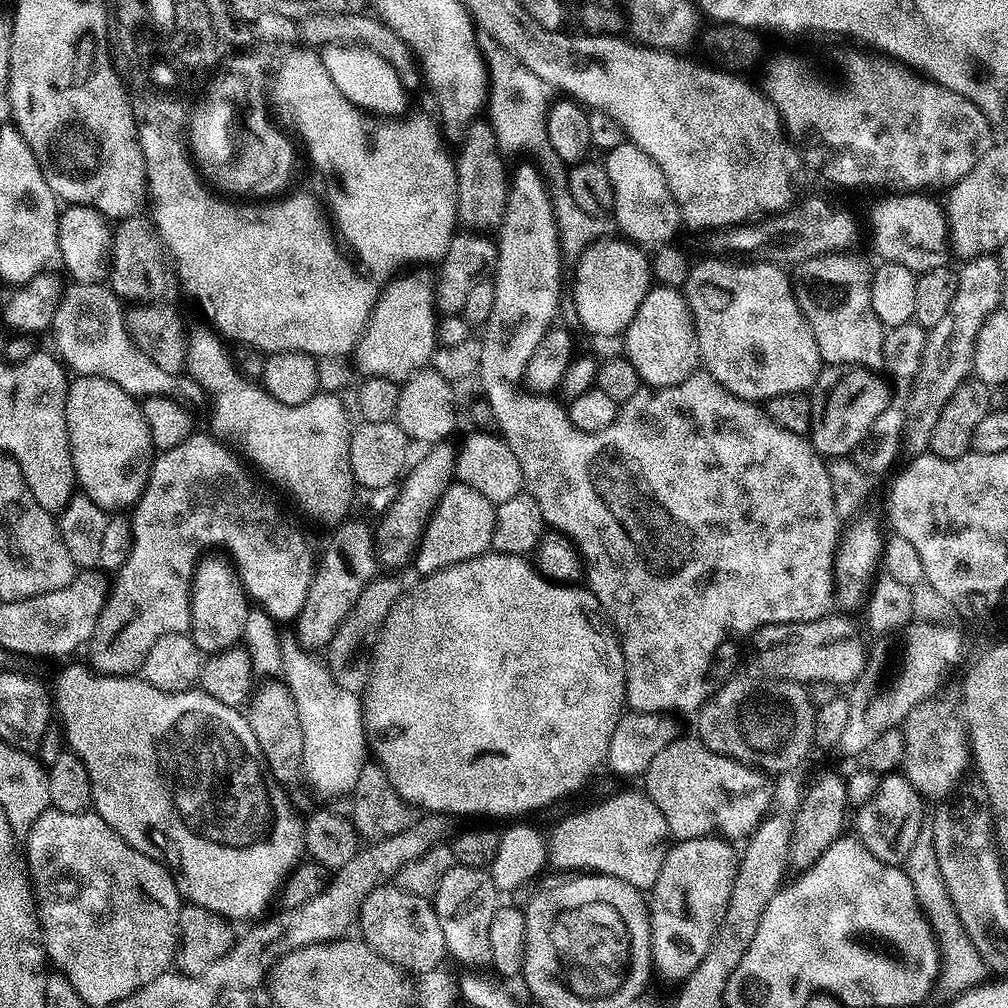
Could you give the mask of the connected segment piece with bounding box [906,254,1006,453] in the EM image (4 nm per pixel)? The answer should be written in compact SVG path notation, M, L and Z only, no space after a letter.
M985 254L965 259L963 263L964 269L961 267L958 272L958 290L954 290L954 302L950 302L950 310L946 310L938 326L927 329L928 341L922 366L910 384L912 397L906 403L906 442L916 452L929 451L930 434L934 430L934 422L938 422L938 414L942 414L942 406L946 406L946 402L950 402L950 394L954 394L954 390L958 390L958 386L973 375L978 330L982 330L982 322L986 322L986 318L990 318L990 314L994 314L1002 304L1006 277L999 259L995 255Z

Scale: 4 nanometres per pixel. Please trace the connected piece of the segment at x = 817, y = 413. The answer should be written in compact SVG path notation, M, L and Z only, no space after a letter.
M830 364L821 367L814 386L810 389L812 401L812 431L810 443L816 453L825 458L848 458L852 451L859 449L867 441L874 422L882 410L890 406L888 392L871 369L863 368L861 364Z

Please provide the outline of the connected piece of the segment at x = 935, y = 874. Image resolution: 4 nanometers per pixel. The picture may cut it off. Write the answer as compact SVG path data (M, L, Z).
M925 822L922 830L918 830L918 838L910 854L906 854L902 867L910 878L910 886L914 886L920 908L931 921L933 931L938 933L943 979L961 984L959 987L964 990L981 983L986 976L982 954L978 954L974 942L970 942L970 934L966 934L966 926L962 926L958 910L954 910L954 902L950 902L950 894L946 894L946 882L942 882L942 870L938 870L938 854L934 854L934 826L930 822Z

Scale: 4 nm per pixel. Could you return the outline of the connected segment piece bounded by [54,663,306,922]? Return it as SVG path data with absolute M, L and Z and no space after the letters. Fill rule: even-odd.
M87 663L84 664L68 664L61 670L60 673L57 674L56 692L54 688L54 712L58 717L58 724L62 729L63 739L66 741L67 747L75 754L75 756L78 757L79 760L81 760L90 774L92 808L94 809L96 815L101 816L103 820L105 820L106 823L108 823L123 840L125 840L126 843L130 846L134 846L134 850L138 850L142 854L146 854L146 858L154 858L154 862L158 862L161 866L163 866L174 878L174 882L178 886L181 897L183 897L187 903L197 904L206 910L214 910L218 915L223 916L224 919L229 922L237 922L236 920L242 920L246 916L252 916L256 912L260 911L271 900L271 898L273 900L273 898L277 895L277 892L287 879L289 872L291 872L297 864L301 863L306 849L304 846L304 826L301 817L298 818L294 813L292 813L292 808L288 805L287 798L284 797L285 789L275 782L270 783L268 769L262 766L260 747L258 746L258 742L252 738L252 728L247 724L245 717L243 715L241 715L241 717L236 716L238 715L238 712L235 708L221 707L216 698L212 698L210 694L201 690L193 690L191 692L163 692L154 686L150 686L143 678L137 678L135 675L105 676L104 673L93 670Z

